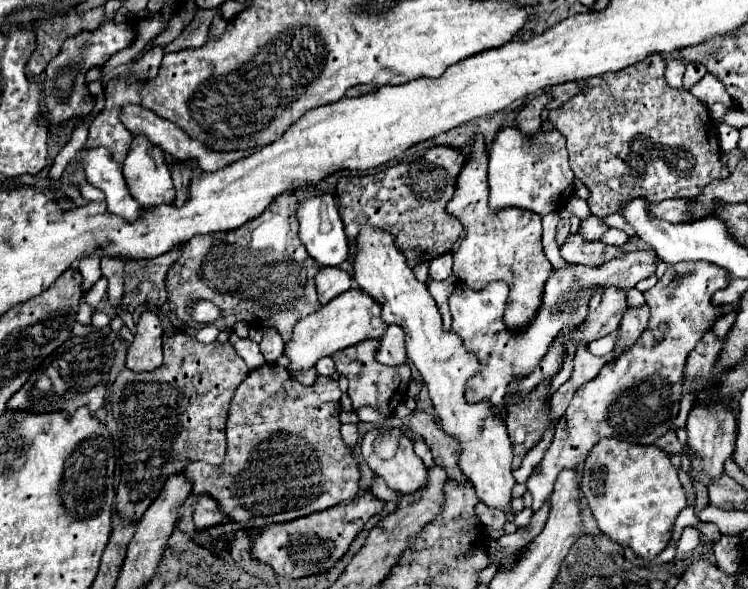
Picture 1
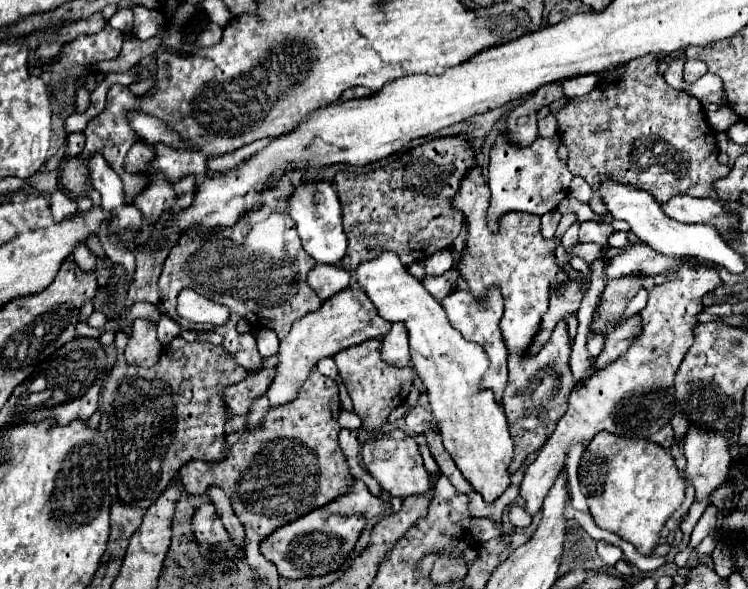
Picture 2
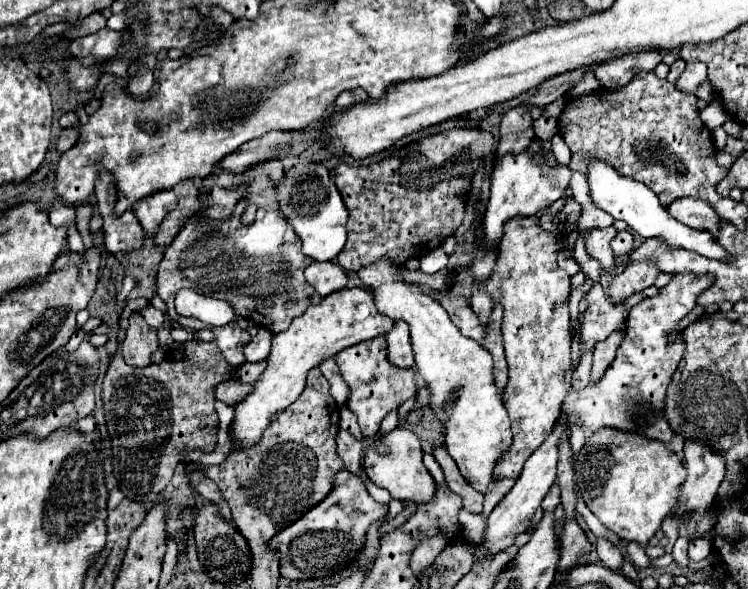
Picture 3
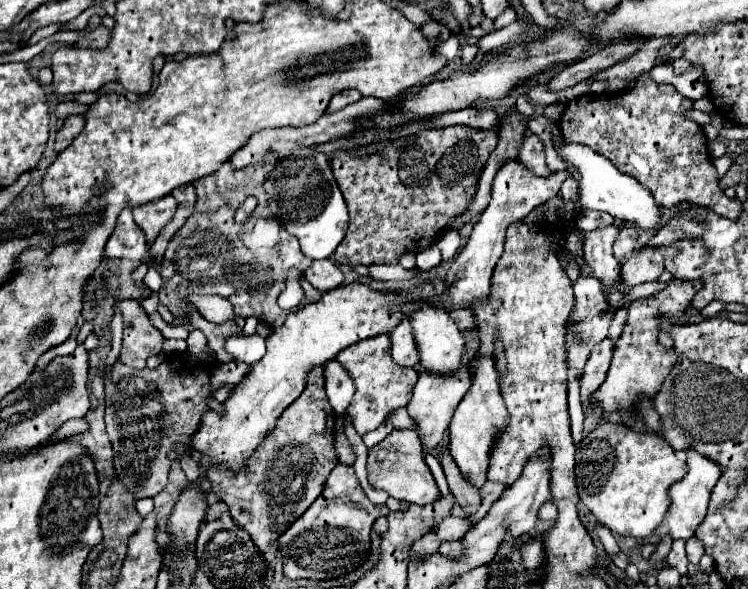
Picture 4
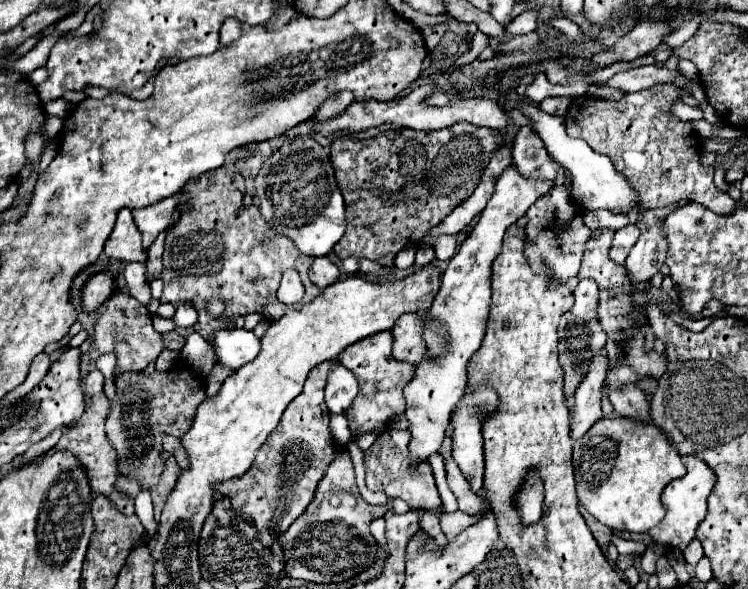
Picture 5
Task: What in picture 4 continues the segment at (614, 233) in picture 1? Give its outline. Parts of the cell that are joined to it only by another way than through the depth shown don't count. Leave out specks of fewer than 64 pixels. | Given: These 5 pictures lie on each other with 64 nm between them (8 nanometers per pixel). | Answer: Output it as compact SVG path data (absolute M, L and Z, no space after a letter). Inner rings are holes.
M626 226L620 230L616 242L614 242L614 256L618 260L624 260L628 254L634 252L638 246L638 230L634 226Z

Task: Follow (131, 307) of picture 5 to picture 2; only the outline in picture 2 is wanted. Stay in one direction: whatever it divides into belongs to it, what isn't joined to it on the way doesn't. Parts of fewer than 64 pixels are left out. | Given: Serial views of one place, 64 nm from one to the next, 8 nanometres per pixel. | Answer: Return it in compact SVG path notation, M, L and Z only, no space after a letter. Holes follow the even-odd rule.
M136 318L132 324L132 332L126 346L126 362L134 366L154 366L162 346L156 338L156 326L144 318Z

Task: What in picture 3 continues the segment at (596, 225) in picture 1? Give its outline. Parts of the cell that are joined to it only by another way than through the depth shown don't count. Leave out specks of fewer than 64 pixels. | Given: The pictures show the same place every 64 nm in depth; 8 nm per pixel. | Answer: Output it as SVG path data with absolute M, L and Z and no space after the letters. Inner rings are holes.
M608 226L608 228L602 228L602 230L592 230L584 238L588 256L598 260L600 268L608 274L616 272L616 258L614 258L614 252L610 248L610 242L614 240L614 236L616 236L616 228Z

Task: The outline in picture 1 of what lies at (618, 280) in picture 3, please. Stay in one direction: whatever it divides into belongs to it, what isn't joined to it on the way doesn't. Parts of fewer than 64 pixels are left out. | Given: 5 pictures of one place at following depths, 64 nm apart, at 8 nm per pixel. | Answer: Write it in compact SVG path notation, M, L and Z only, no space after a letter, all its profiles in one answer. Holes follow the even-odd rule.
M604 288L600 306L594 312L590 312L586 322L576 330L574 342L588 344L596 338L602 338L602 336L608 336L610 332L614 332L624 316L624 312L628 310L626 298L628 298L626 288Z

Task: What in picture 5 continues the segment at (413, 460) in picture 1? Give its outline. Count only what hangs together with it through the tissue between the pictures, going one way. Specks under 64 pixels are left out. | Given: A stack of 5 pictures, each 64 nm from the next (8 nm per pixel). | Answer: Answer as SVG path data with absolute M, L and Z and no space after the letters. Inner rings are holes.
M390 430L376 438L376 442L364 452L364 466L366 466L366 484L372 492L384 492L388 498L400 498L412 510L426 510L426 512L440 512L442 502L440 494L434 484L432 468L428 462L420 464L416 472L410 472L408 460L408 432L406 430Z

